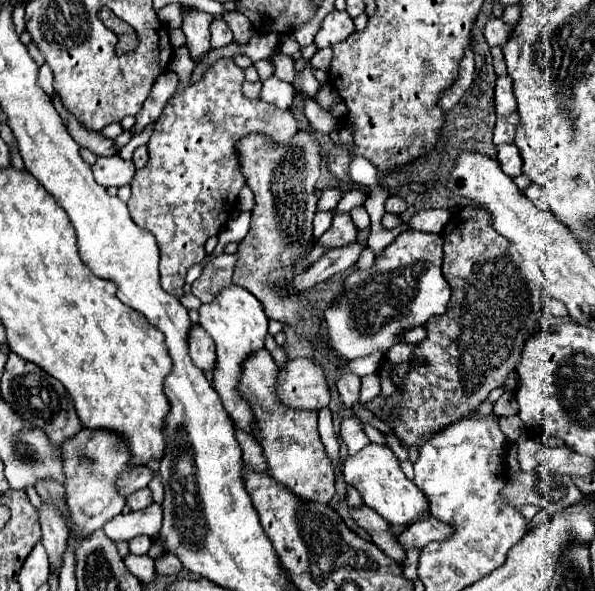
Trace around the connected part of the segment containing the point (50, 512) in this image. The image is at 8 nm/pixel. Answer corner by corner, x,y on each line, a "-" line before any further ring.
45,503
39,509
39,521
41,521
41,529
43,529
41,543
45,545
45,549
49,553
51,569
55,571
55,575
59,575
69,533
65,533
65,525
61,525
61,517
57,517
57,509
49,509
49,505
45,505

